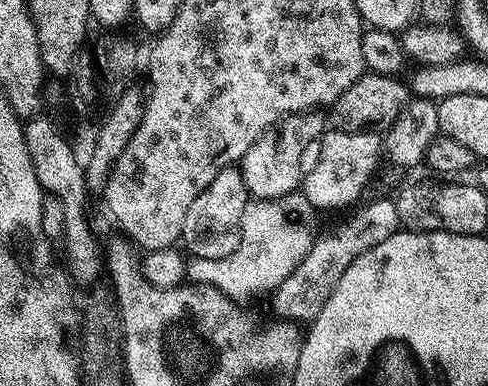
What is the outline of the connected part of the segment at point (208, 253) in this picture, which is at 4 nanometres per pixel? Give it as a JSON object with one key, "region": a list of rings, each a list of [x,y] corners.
{"region":[[[233,165],[220,168],[211,183],[195,197],[195,201],[191,201],[187,217],[183,217],[180,242],[185,243],[184,250],[193,259],[231,257],[231,253],[239,249],[243,213],[250,201],[251,196],[249,190],[245,188],[240,170]]]}

